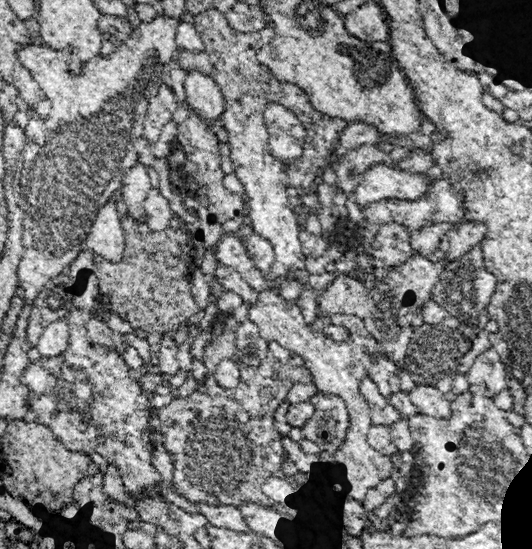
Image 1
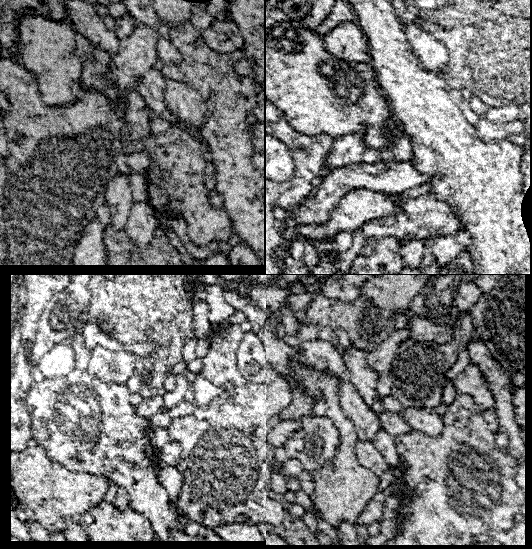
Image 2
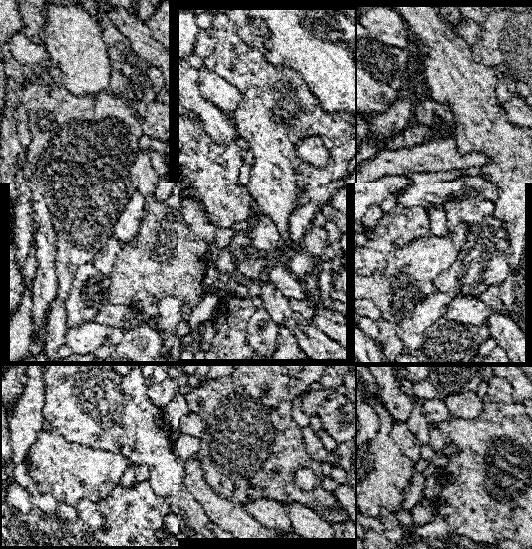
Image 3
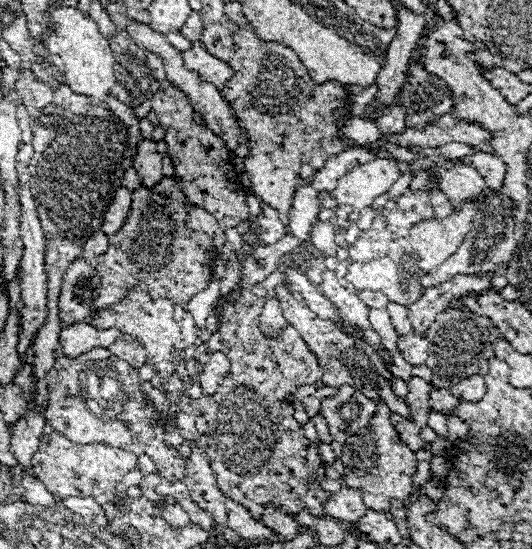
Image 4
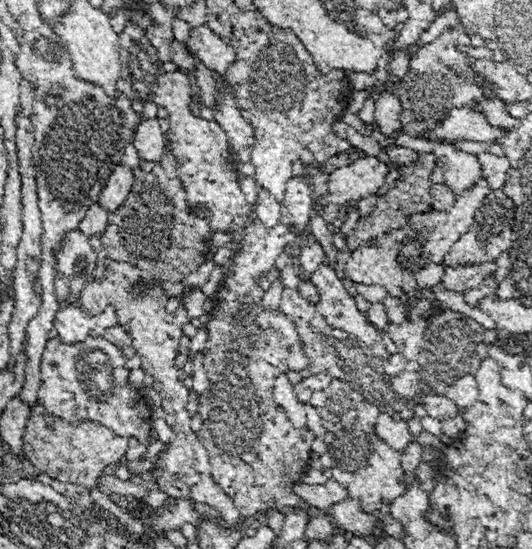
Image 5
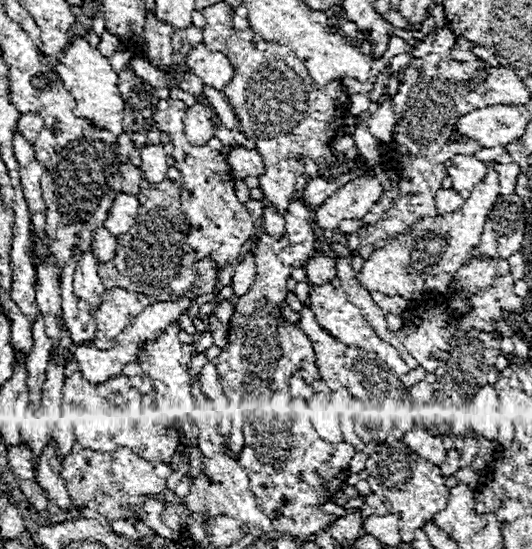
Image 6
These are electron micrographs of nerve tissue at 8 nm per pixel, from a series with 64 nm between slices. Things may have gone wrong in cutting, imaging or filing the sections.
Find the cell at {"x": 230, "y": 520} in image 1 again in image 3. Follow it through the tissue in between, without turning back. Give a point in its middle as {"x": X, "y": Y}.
{"x": 270, "y": 514}

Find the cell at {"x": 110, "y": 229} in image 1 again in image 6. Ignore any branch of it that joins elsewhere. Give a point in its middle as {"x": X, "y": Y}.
{"x": 124, "y": 213}

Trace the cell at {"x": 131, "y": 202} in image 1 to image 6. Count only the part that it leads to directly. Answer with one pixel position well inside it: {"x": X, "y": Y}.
{"x": 154, "y": 165}

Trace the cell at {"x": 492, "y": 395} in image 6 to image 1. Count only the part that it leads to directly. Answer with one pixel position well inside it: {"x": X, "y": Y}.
{"x": 431, "y": 403}

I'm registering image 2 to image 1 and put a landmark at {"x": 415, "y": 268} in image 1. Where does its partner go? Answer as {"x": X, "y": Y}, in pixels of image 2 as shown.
{"x": 395, "y": 282}

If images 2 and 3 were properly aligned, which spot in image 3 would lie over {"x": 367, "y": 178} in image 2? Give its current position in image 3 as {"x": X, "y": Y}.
{"x": 401, "y": 161}

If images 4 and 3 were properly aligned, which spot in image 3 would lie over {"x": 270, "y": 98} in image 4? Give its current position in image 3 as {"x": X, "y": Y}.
{"x": 279, "y": 119}

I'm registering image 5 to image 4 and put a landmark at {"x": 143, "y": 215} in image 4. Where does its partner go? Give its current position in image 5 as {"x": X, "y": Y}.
{"x": 140, "y": 199}

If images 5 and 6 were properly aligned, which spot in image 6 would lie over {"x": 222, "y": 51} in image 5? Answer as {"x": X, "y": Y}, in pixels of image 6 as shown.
{"x": 219, "y": 75}

